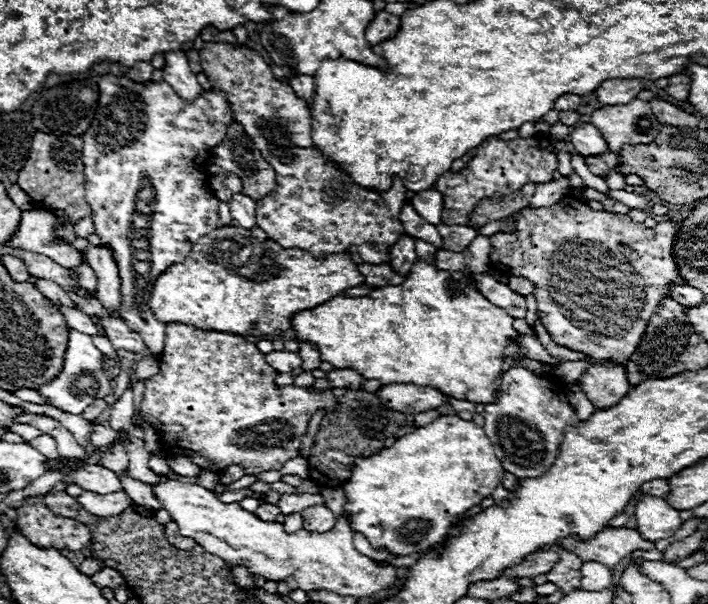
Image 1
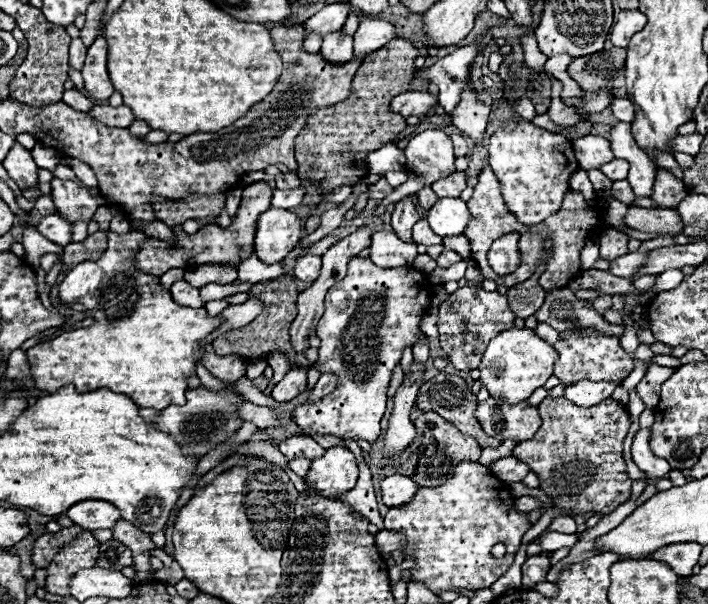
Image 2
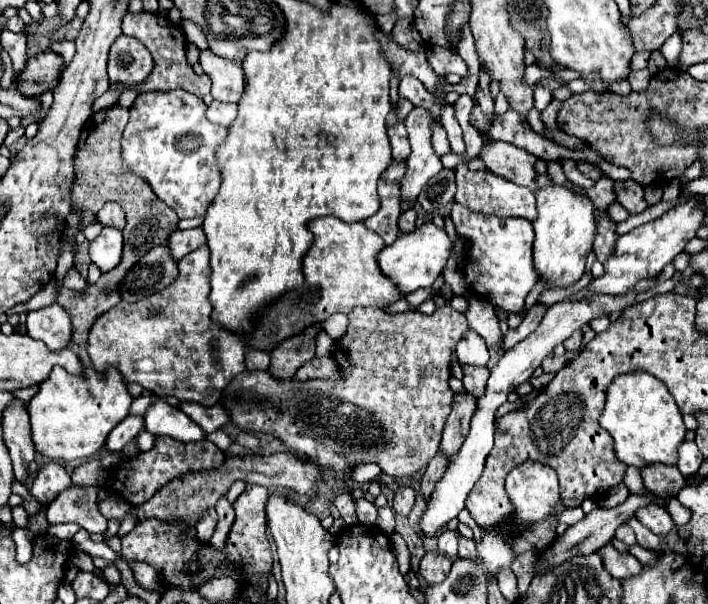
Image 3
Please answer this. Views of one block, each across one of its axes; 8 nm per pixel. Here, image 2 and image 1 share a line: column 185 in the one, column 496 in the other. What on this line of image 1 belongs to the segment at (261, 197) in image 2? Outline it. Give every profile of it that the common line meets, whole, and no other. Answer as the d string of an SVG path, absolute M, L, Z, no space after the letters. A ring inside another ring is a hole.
M576 200L576 208L562 204L548 208L524 208L514 214L514 220L518 230L516 234L496 232L490 236L490 266L506 276L524 276L534 284L538 318L556 344L574 352L582 352L594 360L612 360L626 366L630 356L636 352L652 314L660 302L670 296L670 284L686 282L678 272L672 254L680 222L662 220L654 228L646 228L644 224L634 224L628 216L592 210L580 200ZM622 244L630 246L638 258L632 260L624 256L620 252Z

